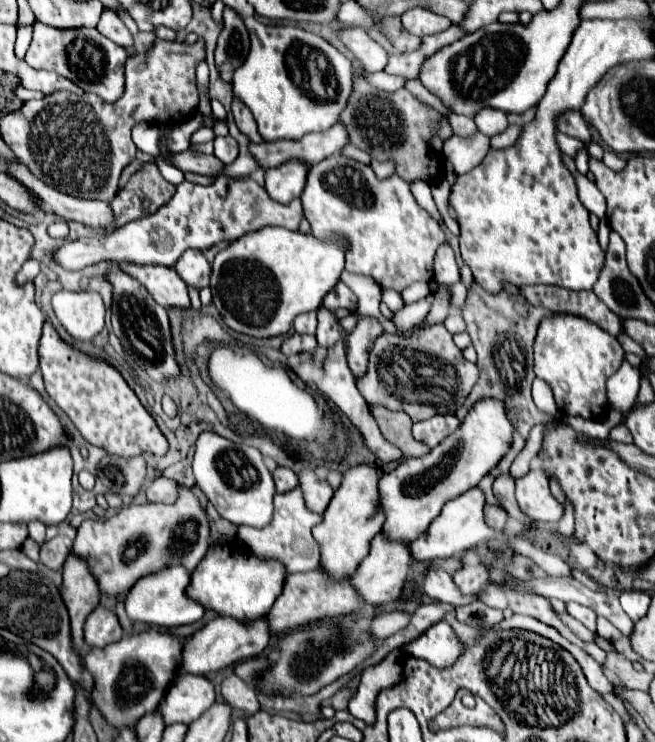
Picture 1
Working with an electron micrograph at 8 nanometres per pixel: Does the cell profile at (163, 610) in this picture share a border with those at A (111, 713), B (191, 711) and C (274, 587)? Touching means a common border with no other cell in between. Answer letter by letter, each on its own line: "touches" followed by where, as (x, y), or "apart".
A: touches (160, 628)
B: apart
C: touches (192, 597)

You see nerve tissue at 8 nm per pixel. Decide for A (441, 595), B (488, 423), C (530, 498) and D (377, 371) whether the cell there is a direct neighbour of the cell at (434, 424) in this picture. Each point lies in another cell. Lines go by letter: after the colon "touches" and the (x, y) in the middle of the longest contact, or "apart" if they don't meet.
A: apart
B: touches (448, 435)
C: apart
D: touches (433, 416)

